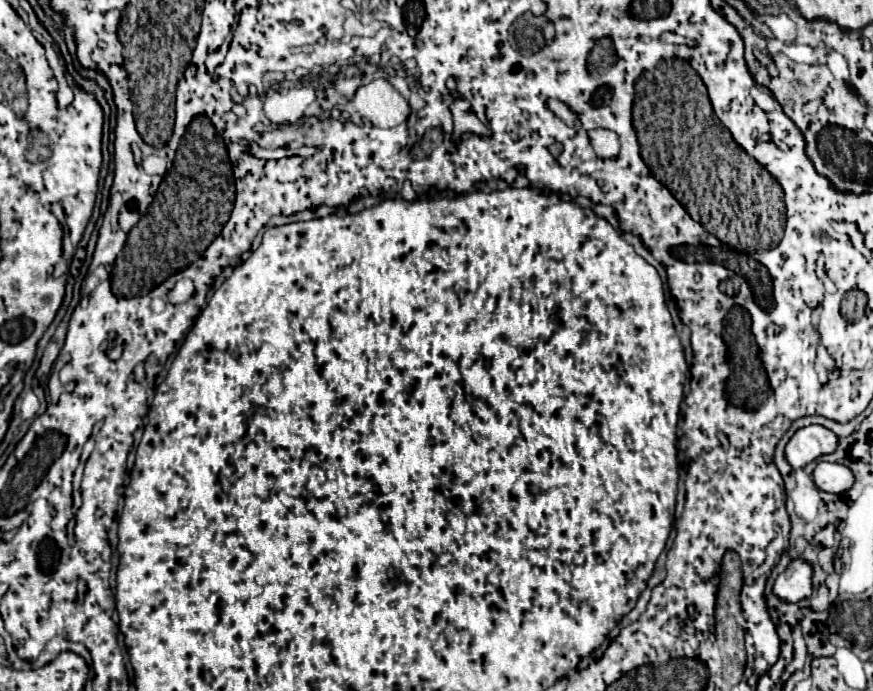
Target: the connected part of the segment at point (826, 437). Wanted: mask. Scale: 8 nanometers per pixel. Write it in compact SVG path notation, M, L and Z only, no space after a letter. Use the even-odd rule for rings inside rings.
M806 426L806 428L800 428L790 438L790 442L784 448L784 456L794 470L800 470L808 462L812 462L824 454L832 454L836 450L836 444L838 444L838 438L828 428Z

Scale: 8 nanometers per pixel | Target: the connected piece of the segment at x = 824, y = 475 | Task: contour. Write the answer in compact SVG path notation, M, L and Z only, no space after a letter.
M818 462L814 468L814 482L820 490L830 492L830 494L842 494L854 484L852 472L842 466L842 464L832 464L832 462Z

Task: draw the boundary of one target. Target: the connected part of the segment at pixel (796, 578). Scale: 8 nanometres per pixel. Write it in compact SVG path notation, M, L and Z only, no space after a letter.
M792 560L788 568L778 574L774 588L774 596L784 602L800 602L812 594L812 568L804 560Z

